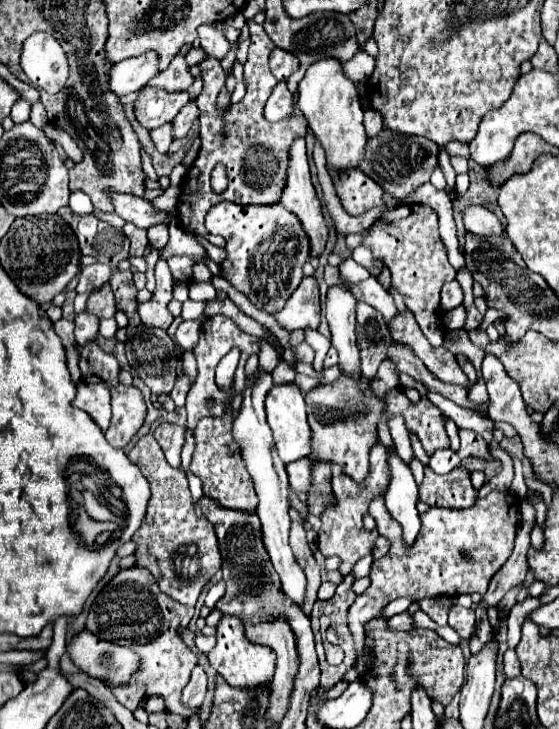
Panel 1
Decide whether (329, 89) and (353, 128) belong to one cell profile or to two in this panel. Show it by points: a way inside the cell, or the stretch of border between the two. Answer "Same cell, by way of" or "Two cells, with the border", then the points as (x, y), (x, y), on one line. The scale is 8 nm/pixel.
Same cell, by way of (334, 110)

